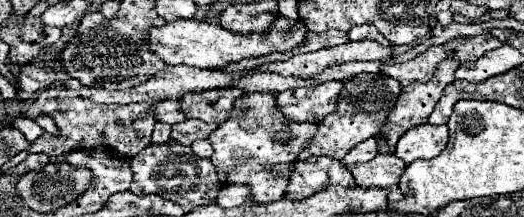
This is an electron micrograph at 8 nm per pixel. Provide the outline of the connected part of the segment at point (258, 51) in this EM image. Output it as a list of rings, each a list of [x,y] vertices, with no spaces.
[[[276,17],[276,21],[270,25],[270,33],[250,33],[250,35],[232,33],[220,25],[192,19],[192,21],[174,21],[164,27],[152,27],[150,45],[152,45],[152,51],[158,53],[158,57],[162,57],[168,65],[182,63],[182,65],[192,65],[200,69],[222,69],[242,59],[256,59],[262,55],[286,53],[286,51],[298,49],[304,45],[306,35],[308,35],[308,29],[300,19],[286,19],[286,17]]]

